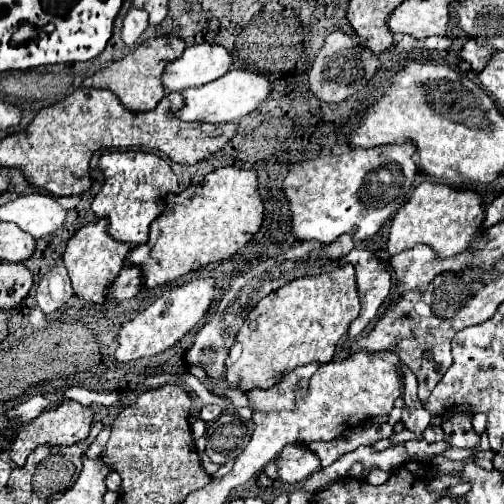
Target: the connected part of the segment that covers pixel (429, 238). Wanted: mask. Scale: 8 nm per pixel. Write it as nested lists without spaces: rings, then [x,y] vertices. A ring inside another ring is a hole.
[[[424,180],[414,188],[410,200],[392,218],[386,250],[394,256],[416,244],[426,244],[434,250],[436,258],[450,258],[466,250],[466,246],[478,236],[482,222],[484,204],[474,190],[454,190],[450,186]]]

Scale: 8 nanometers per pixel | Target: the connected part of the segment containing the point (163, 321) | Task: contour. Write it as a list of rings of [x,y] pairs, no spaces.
[[[200,278],[184,284],[182,288],[168,290],[162,294],[152,306],[148,306],[142,314],[138,314],[134,320],[124,324],[118,334],[118,348],[116,348],[116,360],[126,364],[144,356],[156,356],[164,352],[166,348],[174,346],[188,330],[192,330],[202,316],[208,312],[210,302],[214,296],[214,280],[212,278]]]

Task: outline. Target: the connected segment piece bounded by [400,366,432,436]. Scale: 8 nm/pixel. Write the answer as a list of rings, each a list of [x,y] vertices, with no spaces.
[[[400,366],[400,376],[402,376],[402,398],[404,398],[404,414],[402,414],[402,422],[406,426],[406,430],[414,432],[416,436],[422,436],[422,432],[428,428],[430,424],[430,414],[426,410],[422,410],[420,406],[420,398],[418,398],[418,384],[416,384],[416,376],[408,366]]]

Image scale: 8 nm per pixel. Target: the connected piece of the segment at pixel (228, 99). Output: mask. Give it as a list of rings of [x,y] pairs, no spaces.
[[[230,70],[226,76],[218,78],[216,82],[210,82],[200,88],[182,90],[186,104],[182,110],[176,112],[176,116],[186,122],[198,120],[198,122],[214,122],[214,124],[238,120],[238,118],[254,112],[270,96],[270,92],[272,92],[272,88],[270,88],[270,80],[266,76],[252,72],[252,70]]]

